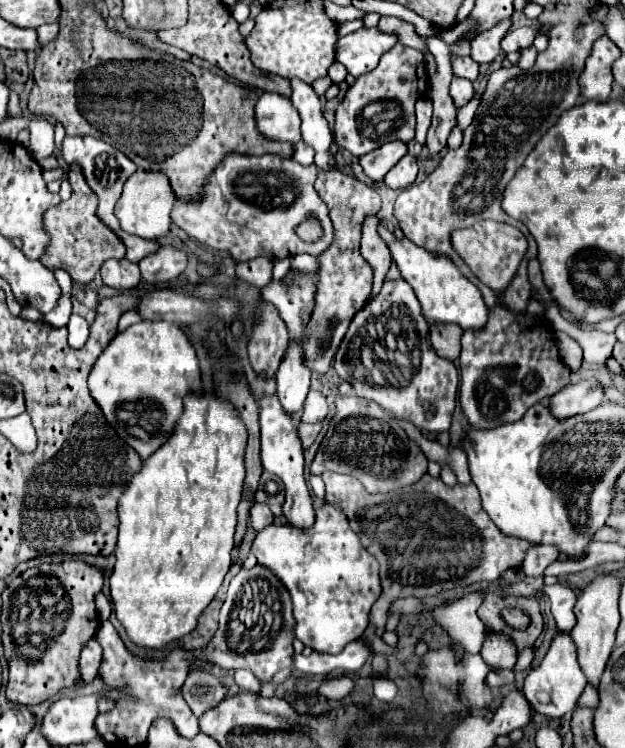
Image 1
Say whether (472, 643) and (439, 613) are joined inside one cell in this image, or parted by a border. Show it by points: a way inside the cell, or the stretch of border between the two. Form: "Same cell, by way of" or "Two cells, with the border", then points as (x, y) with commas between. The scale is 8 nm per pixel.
Same cell, by way of (459, 624)

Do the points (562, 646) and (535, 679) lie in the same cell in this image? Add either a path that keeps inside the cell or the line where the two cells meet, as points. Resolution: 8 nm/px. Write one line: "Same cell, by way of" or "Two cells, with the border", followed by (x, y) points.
Same cell, by way of (546, 664)

